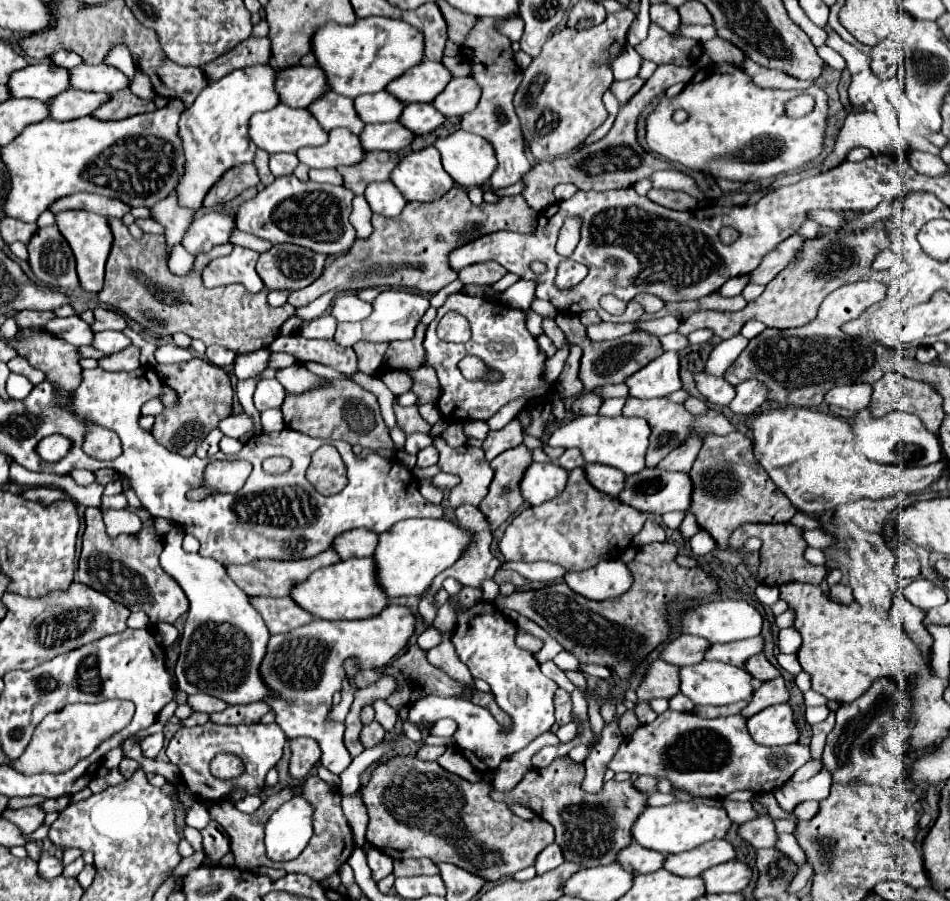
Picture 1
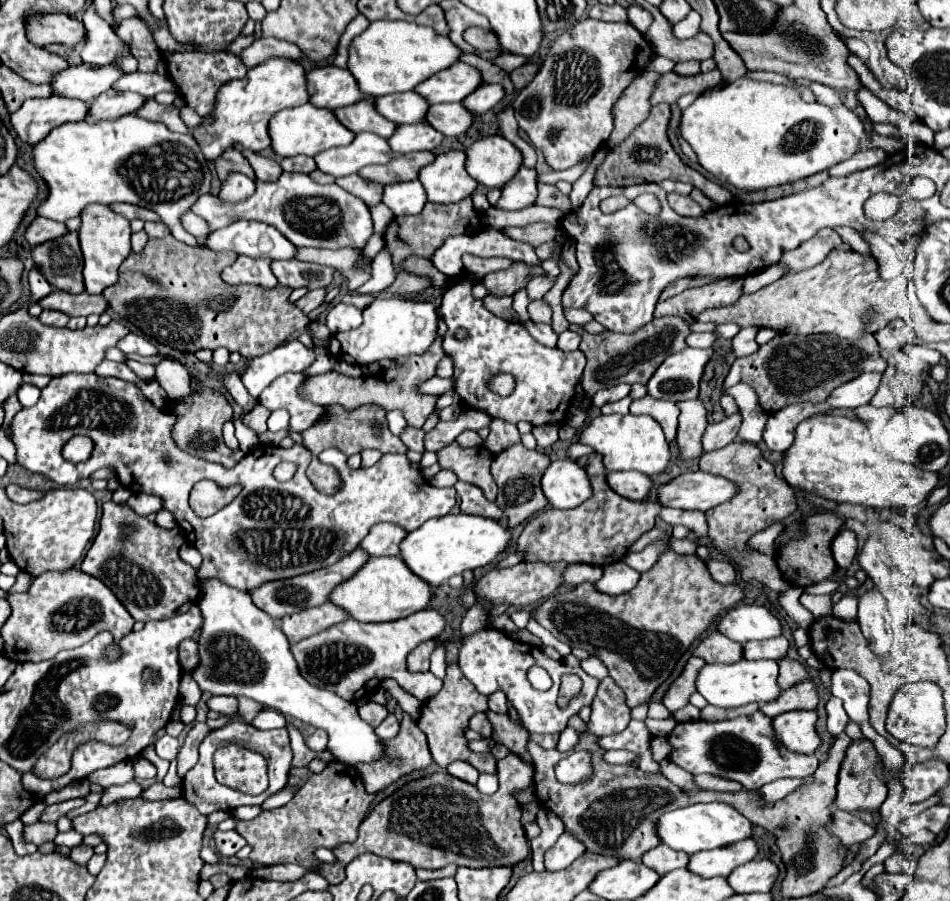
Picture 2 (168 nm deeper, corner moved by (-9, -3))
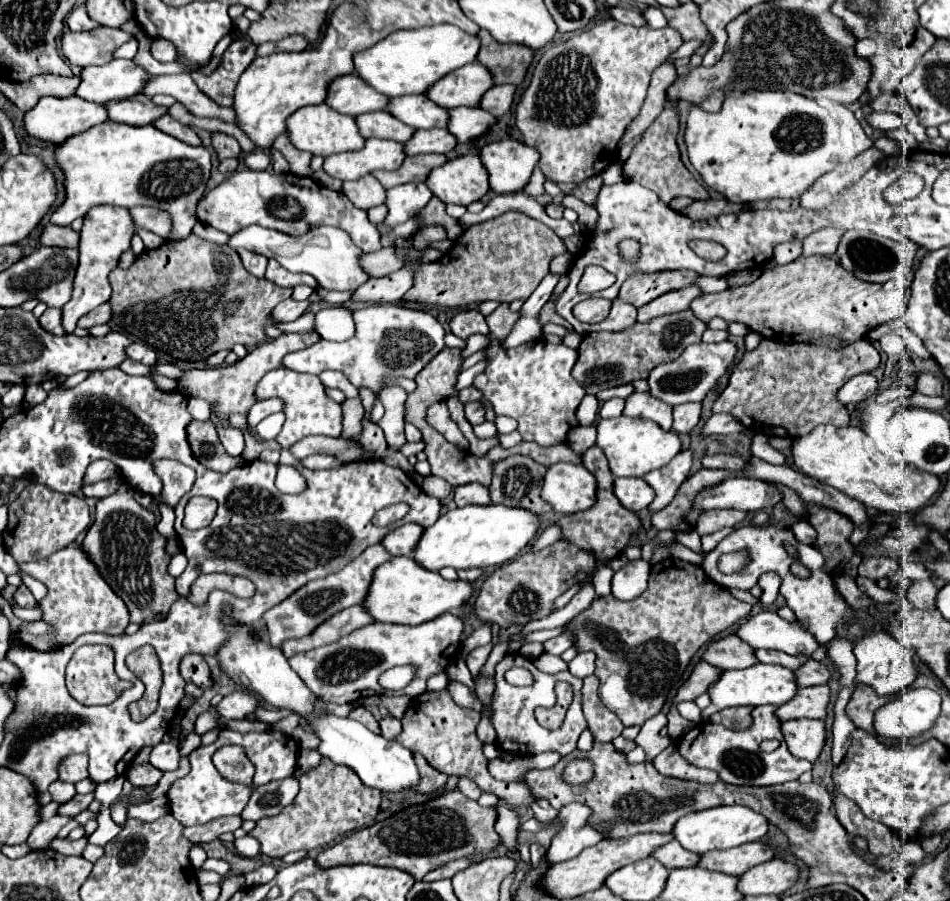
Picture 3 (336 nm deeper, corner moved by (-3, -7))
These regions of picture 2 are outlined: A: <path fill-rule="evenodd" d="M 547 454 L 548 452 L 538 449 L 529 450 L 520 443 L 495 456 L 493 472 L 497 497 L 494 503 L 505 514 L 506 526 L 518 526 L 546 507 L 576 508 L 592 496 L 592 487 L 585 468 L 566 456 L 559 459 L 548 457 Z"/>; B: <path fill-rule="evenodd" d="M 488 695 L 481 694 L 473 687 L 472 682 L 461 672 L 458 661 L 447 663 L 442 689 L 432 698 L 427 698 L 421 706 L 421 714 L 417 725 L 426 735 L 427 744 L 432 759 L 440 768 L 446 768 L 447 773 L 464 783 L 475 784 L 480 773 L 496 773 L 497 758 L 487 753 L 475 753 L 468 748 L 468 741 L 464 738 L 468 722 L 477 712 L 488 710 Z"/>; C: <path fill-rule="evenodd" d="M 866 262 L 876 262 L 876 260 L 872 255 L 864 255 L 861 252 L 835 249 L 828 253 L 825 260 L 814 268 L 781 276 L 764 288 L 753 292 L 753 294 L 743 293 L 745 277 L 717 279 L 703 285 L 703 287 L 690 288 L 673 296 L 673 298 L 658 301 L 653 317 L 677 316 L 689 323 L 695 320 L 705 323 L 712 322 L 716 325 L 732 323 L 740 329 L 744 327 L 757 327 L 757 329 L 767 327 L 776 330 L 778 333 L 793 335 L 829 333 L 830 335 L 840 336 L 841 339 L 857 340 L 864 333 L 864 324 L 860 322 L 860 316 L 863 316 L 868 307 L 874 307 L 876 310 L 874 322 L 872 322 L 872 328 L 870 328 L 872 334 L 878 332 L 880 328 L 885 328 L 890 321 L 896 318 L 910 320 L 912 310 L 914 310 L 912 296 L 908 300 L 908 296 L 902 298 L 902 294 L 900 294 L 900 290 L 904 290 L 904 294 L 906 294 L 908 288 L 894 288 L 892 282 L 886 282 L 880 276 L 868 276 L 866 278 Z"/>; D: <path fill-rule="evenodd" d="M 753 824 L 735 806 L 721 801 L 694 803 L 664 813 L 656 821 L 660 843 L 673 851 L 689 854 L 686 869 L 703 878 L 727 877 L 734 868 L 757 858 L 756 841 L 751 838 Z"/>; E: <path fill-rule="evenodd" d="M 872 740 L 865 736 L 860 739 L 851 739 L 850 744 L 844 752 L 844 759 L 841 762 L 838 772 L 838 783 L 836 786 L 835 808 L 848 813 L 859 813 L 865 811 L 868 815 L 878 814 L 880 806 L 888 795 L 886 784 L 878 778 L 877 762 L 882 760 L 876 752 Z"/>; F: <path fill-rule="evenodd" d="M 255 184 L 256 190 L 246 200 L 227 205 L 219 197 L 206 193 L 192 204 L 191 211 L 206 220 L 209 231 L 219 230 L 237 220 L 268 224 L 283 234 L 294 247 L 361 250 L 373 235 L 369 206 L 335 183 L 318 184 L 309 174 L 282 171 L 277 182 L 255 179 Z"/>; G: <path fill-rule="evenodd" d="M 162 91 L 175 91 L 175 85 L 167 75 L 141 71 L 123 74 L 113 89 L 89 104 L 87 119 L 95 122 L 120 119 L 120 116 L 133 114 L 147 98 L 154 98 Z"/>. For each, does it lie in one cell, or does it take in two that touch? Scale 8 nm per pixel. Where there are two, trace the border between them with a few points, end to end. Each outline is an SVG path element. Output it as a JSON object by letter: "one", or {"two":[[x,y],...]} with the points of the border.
{"A":{"two":[[552,458],[540,479],[540,487],[549,506]]},"B":{"two":[[444,767],[454,759],[463,759],[479,773]]},"C":{"two":[[743,293],[731,304],[704,310],[697,319]]},"D":{"two":[[750,837],[740,839],[726,846],[698,851],[690,856]]},"E":"one","F":"one","G":{"two":[[113,89],[134,91],[146,98]]}}

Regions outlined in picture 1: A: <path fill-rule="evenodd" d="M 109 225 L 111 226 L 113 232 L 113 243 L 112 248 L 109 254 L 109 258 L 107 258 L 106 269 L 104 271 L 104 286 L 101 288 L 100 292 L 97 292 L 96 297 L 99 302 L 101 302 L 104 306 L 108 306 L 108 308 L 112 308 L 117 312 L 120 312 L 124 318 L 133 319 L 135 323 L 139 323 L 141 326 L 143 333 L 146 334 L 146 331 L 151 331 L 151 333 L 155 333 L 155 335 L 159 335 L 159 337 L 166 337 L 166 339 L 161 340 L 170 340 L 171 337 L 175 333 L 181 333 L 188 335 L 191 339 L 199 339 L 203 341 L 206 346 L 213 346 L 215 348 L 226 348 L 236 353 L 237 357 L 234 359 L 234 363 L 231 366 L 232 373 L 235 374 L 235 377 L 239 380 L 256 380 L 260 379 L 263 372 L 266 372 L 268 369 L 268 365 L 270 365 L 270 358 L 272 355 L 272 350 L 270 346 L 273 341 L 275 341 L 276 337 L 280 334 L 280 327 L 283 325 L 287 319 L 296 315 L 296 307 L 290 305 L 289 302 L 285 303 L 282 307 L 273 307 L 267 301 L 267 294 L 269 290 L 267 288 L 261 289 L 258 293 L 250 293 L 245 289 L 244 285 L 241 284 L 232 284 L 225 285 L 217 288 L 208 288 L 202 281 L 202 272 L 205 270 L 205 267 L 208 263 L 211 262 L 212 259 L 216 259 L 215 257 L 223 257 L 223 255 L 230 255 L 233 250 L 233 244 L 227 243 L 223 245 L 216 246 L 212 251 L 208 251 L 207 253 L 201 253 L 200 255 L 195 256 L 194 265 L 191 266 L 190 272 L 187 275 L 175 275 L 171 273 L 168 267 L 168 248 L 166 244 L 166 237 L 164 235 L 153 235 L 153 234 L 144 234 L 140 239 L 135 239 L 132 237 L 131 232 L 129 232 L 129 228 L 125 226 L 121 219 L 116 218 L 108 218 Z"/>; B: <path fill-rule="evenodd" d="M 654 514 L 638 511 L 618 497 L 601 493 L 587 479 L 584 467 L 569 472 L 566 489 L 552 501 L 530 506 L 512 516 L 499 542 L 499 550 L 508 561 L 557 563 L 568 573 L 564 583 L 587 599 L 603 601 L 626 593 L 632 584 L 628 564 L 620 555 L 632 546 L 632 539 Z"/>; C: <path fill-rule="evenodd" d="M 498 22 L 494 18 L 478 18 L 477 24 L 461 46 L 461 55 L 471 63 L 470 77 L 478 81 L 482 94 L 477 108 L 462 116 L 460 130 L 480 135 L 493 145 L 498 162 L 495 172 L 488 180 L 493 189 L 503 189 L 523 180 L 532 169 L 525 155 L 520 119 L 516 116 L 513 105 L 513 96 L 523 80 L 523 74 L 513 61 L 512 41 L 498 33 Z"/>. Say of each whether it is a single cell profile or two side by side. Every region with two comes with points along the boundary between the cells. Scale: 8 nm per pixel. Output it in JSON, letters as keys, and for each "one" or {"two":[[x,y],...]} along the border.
{"A":{"two":[[269,348],[259,348],[252,352],[239,353],[237,355]]},"B":{"two":[[619,558],[600,560],[586,569],[568,571]]},"C":"one"}

